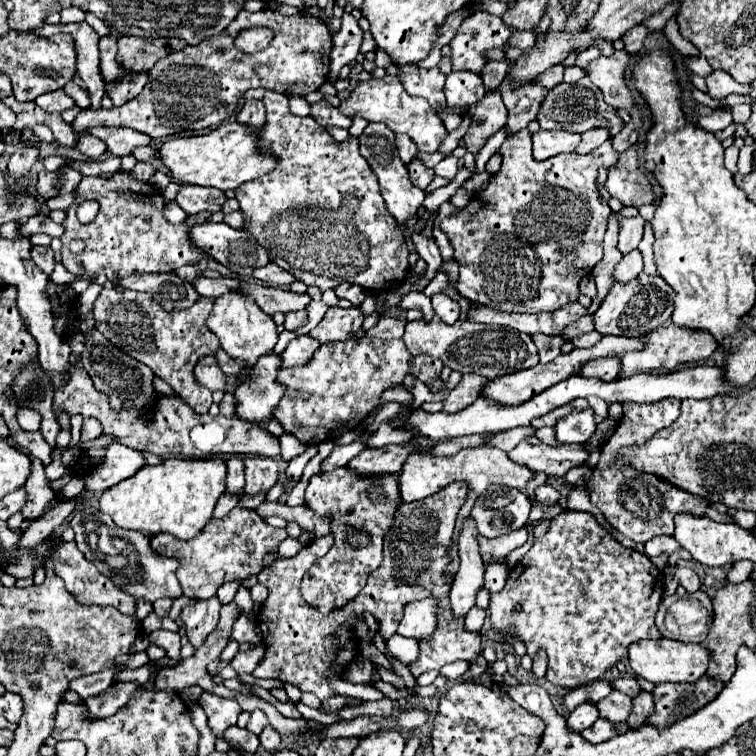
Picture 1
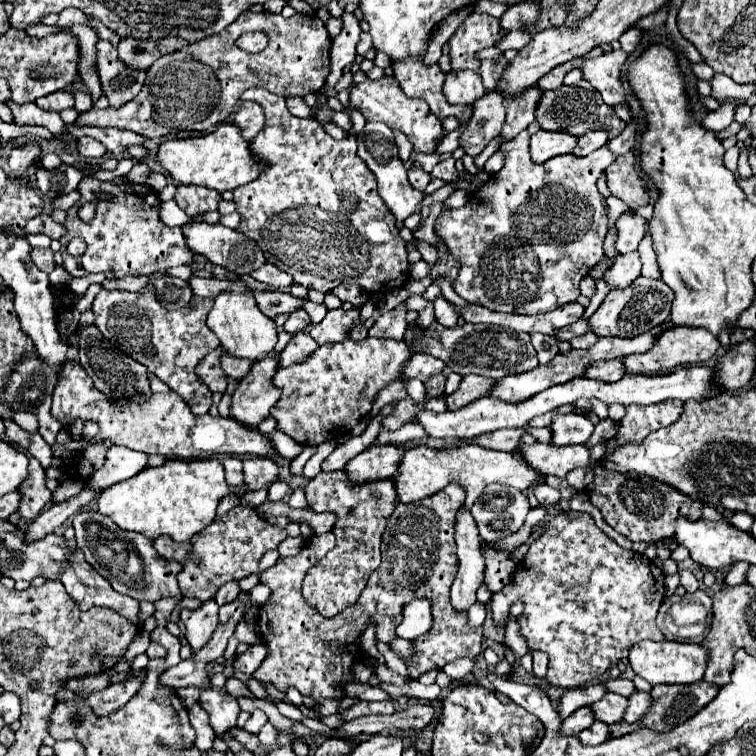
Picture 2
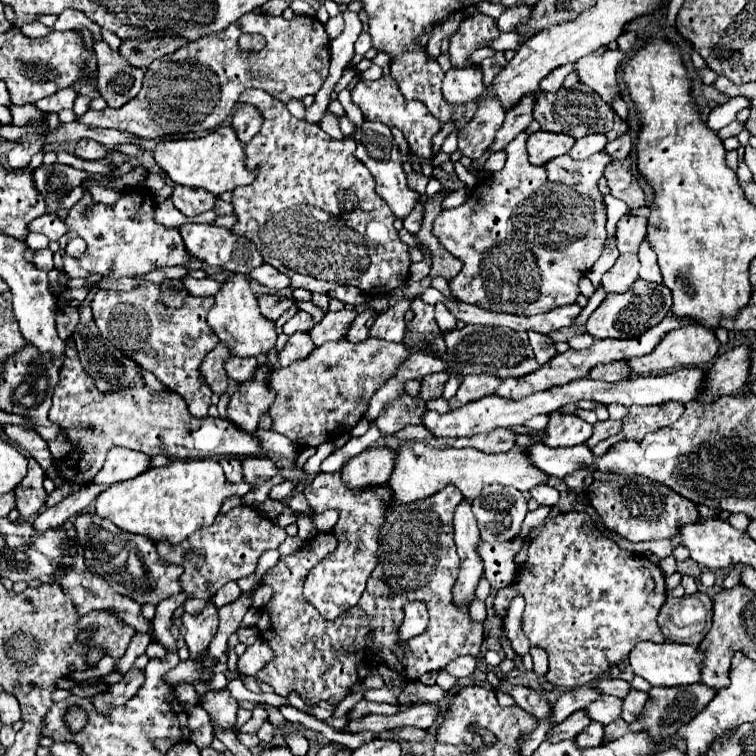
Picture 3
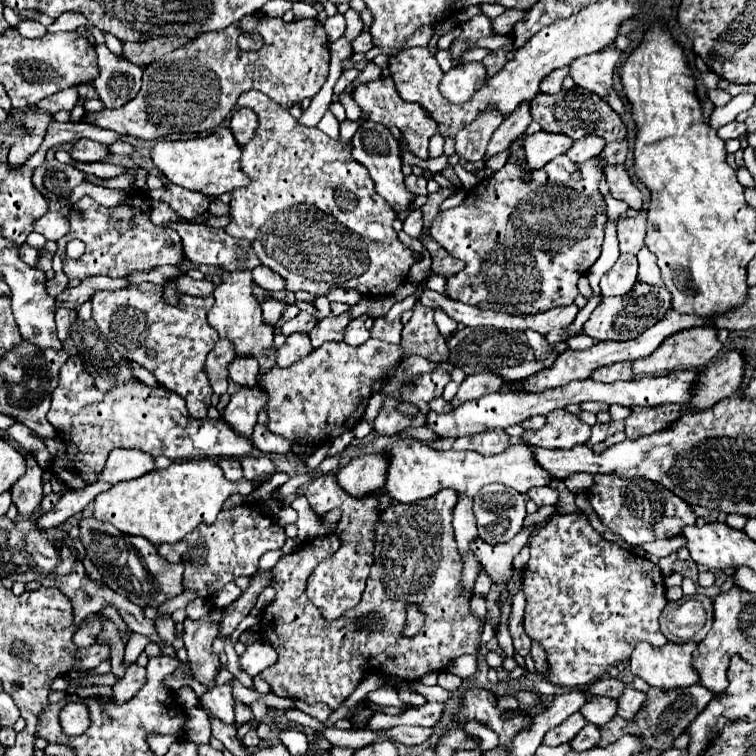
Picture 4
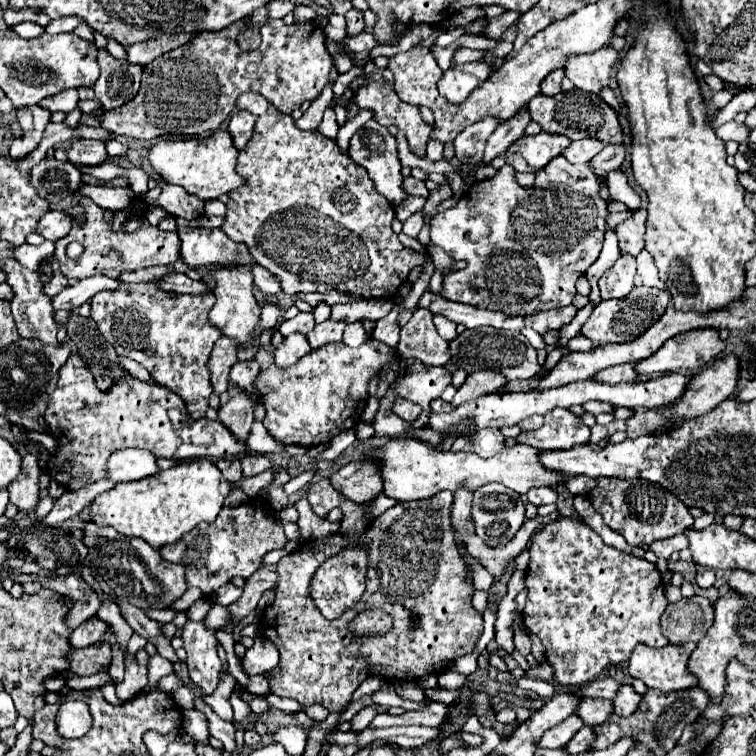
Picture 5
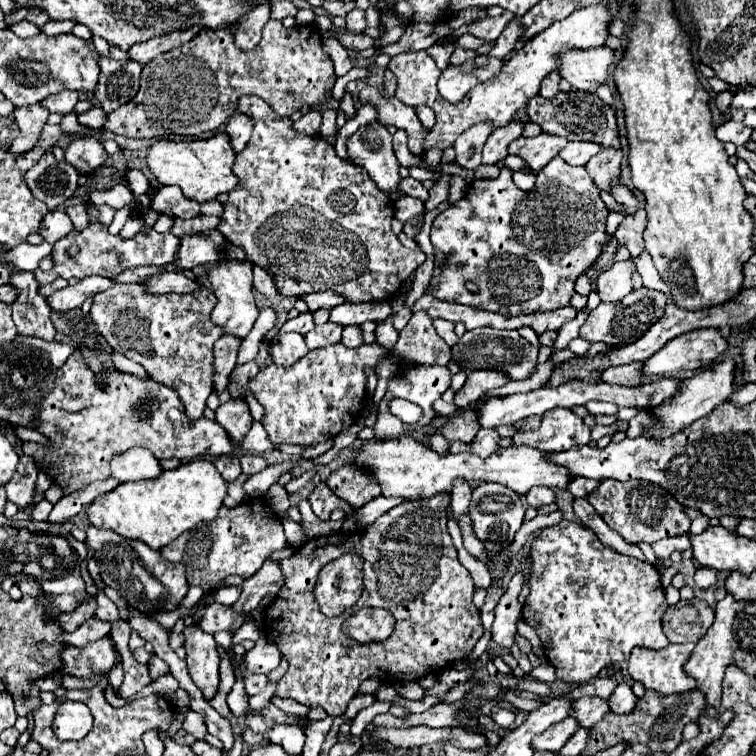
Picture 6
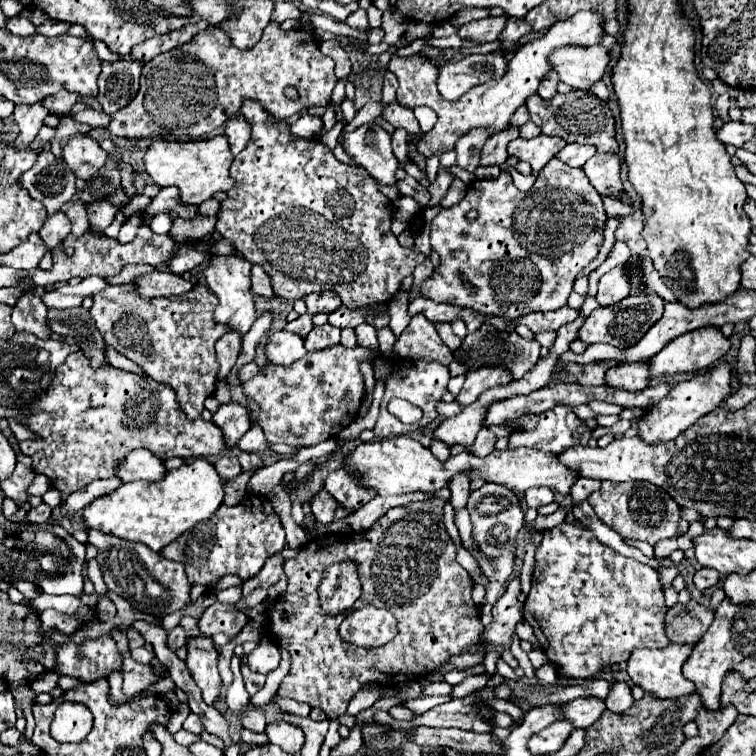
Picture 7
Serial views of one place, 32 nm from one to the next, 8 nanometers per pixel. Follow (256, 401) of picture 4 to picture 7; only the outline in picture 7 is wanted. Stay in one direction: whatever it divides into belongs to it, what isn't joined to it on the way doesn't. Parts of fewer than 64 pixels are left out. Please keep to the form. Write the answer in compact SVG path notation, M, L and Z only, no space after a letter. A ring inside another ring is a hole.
M228 402L222 404L216 412L214 412L214 424L218 424L224 432L224 438L228 438L228 444L232 444L232 448L238 444L238 440L248 432L252 420L248 416L248 410L238 404L238 402Z

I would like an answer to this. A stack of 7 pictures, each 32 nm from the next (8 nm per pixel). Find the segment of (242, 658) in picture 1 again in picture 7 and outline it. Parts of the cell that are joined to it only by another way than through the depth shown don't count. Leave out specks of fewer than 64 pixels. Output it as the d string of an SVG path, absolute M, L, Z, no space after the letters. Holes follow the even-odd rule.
M264 638L258 642L258 646L248 654L248 668L252 672L262 672L262 674L268 674L272 672L274 668L278 668L280 664L280 650L278 646Z

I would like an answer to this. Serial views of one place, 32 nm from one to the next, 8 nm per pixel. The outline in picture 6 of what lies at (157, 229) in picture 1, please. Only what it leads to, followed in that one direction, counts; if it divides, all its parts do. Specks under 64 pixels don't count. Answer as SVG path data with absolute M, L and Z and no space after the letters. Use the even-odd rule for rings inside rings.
M84 202L84 204L86 204L90 222L84 230L72 230L66 238L62 238L54 244L54 252L52 252L54 268L50 270L52 278L62 276L62 278L70 280L72 276L74 278L86 278L86 276L92 276L92 274L100 274L100 276L106 276L106 278L116 278L120 272L124 272L128 268L150 266L150 264L164 266L164 264L172 264L176 260L180 242L172 232L158 234L154 228L148 228L148 232L138 232L132 238L122 238L120 234L112 236L108 232L108 226L104 226L98 220L98 208L92 202ZM72 242L76 242L80 246L80 254L76 258L70 258L68 252L66 252Z

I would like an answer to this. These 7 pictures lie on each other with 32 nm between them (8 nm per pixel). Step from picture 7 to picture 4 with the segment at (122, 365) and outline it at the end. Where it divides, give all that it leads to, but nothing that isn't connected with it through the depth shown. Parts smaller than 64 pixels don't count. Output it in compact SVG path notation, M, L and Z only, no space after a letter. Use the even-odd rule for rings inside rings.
M128 360L128 362L130 362L130 366L132 366L134 375L136 376L136 378L138 378L139 381L141 381L142 383L144 383L152 388L160 386L159 383L157 382L156 378L154 377L154 375L151 372L149 372L145 368L142 368L136 362L132 362L131 360Z

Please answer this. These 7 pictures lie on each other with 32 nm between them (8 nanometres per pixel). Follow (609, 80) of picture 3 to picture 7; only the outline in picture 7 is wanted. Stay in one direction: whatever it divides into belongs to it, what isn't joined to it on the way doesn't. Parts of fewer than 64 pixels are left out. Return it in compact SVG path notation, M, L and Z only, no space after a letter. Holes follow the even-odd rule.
M604 46L596 48L560 48L552 52L552 66L558 72L560 80L570 84L576 90L590 90L594 82L602 80L606 74L606 68L610 64L610 50Z

